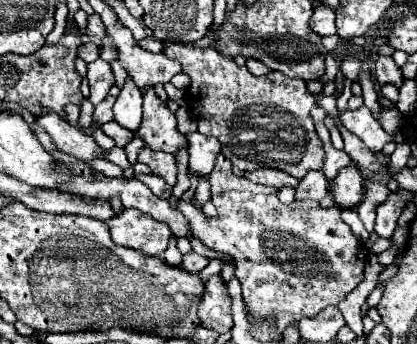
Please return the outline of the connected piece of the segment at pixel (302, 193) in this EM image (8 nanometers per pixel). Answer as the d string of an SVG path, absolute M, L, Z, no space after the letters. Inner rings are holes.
M310 171L306 173L306 177L300 179L298 187L296 187L296 199L304 201L304 199L324 199L328 195L328 179L322 171Z

